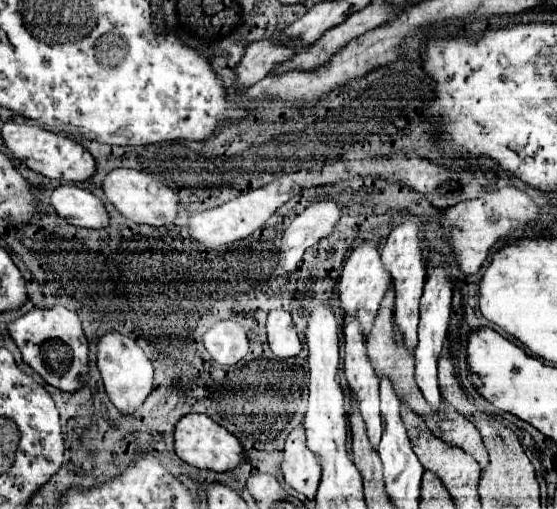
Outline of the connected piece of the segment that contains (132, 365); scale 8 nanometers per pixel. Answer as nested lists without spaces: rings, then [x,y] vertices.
[[[108,331],[98,339],[98,371],[102,375],[106,393],[110,397],[110,401],[122,411],[122,413],[134,413],[144,399],[150,395],[152,391],[152,377],[154,377],[154,369],[150,359],[144,355],[144,351],[136,345],[134,339],[116,333],[116,331]]]

